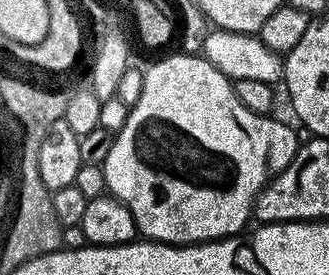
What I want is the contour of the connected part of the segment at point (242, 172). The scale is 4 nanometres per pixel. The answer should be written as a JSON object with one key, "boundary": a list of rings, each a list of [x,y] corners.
{"boundary":[[[201,54],[170,55],[167,59],[156,60],[150,68],[146,67],[144,72],[143,88],[140,91],[139,100],[129,108],[127,121],[116,132],[112,149],[108,153],[105,163],[101,164],[106,178],[106,191],[124,205],[128,205],[138,226],[139,236],[155,243],[189,245],[210,243],[213,239],[228,239],[232,235],[242,235],[247,230],[246,222],[251,222],[254,214],[254,202],[257,200],[258,194],[296,157],[300,146],[300,138],[298,139],[297,133],[288,124],[281,123],[278,119],[257,115],[252,109],[248,109],[234,92],[233,82]]]}

